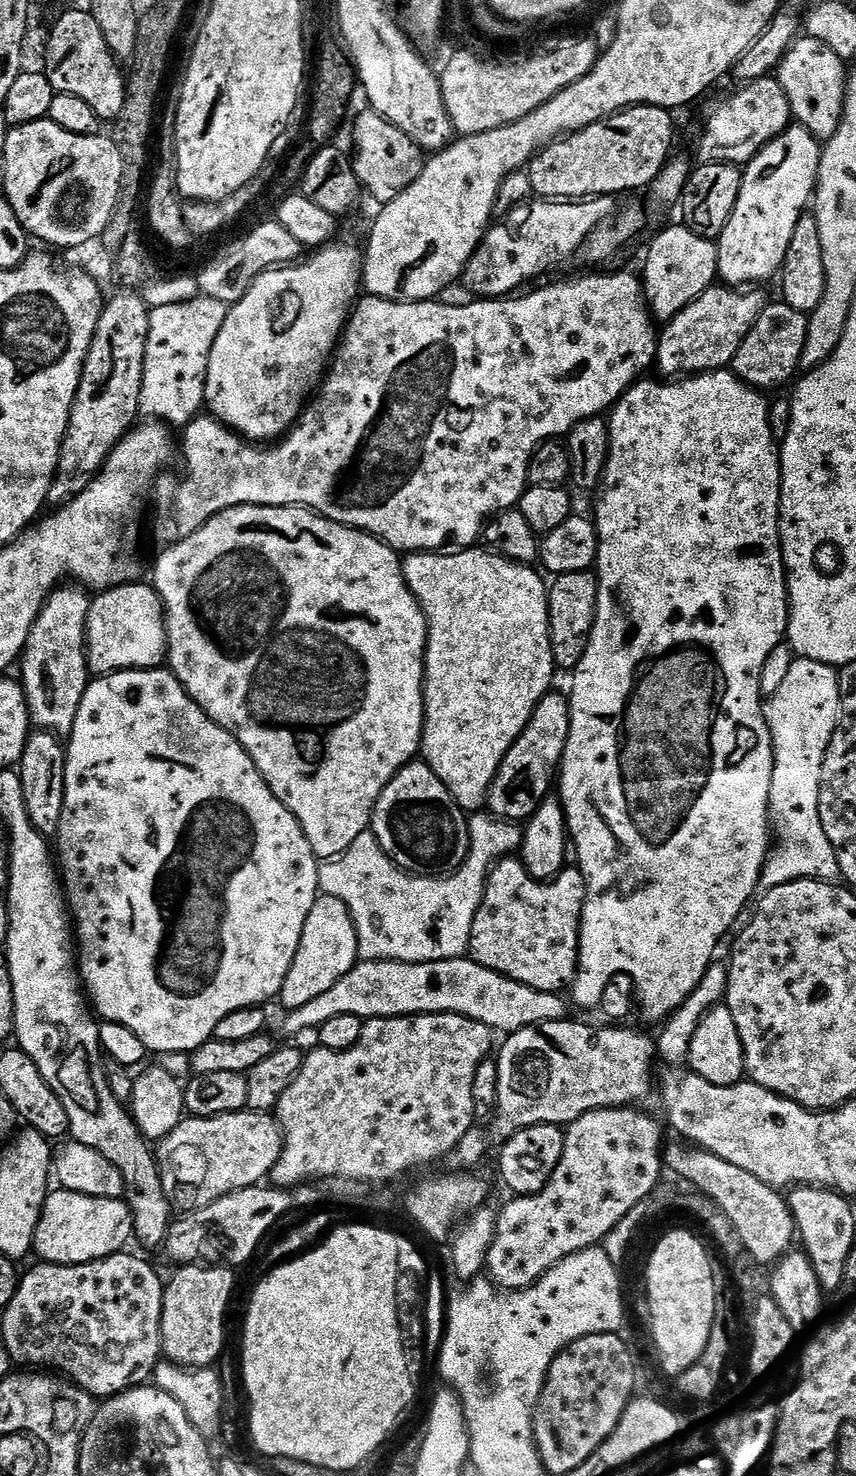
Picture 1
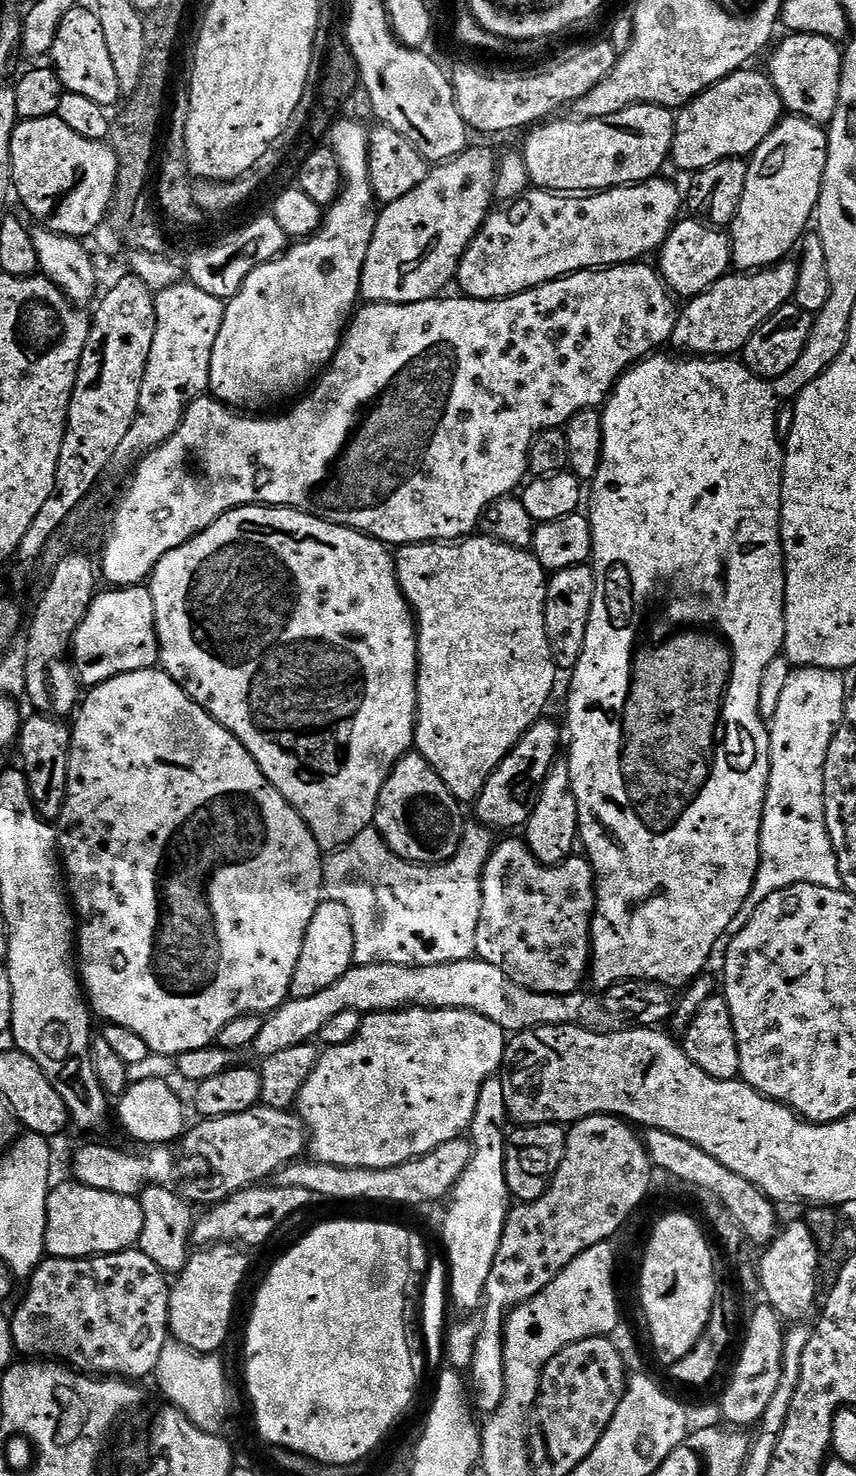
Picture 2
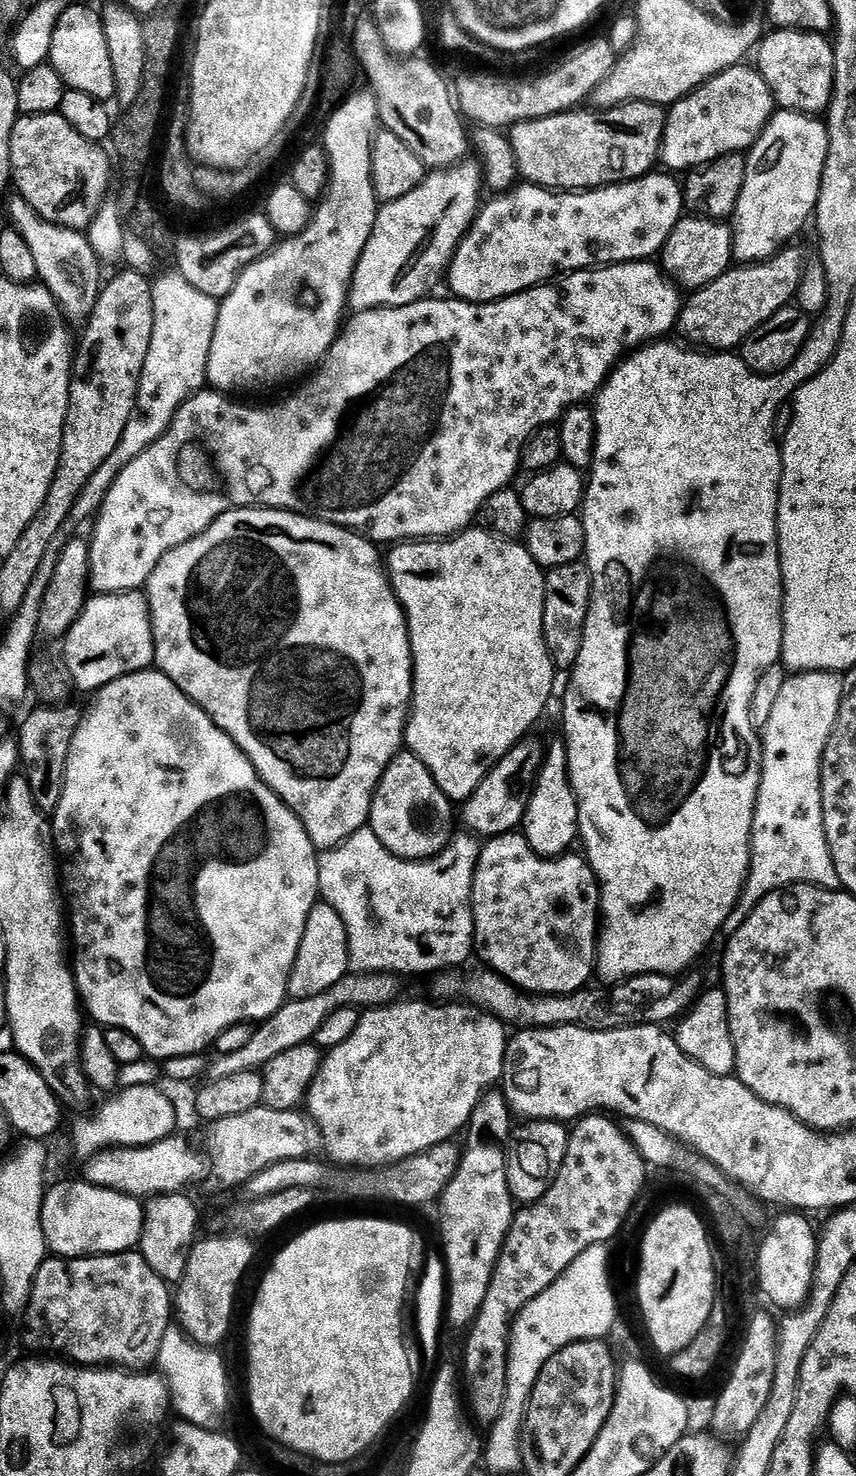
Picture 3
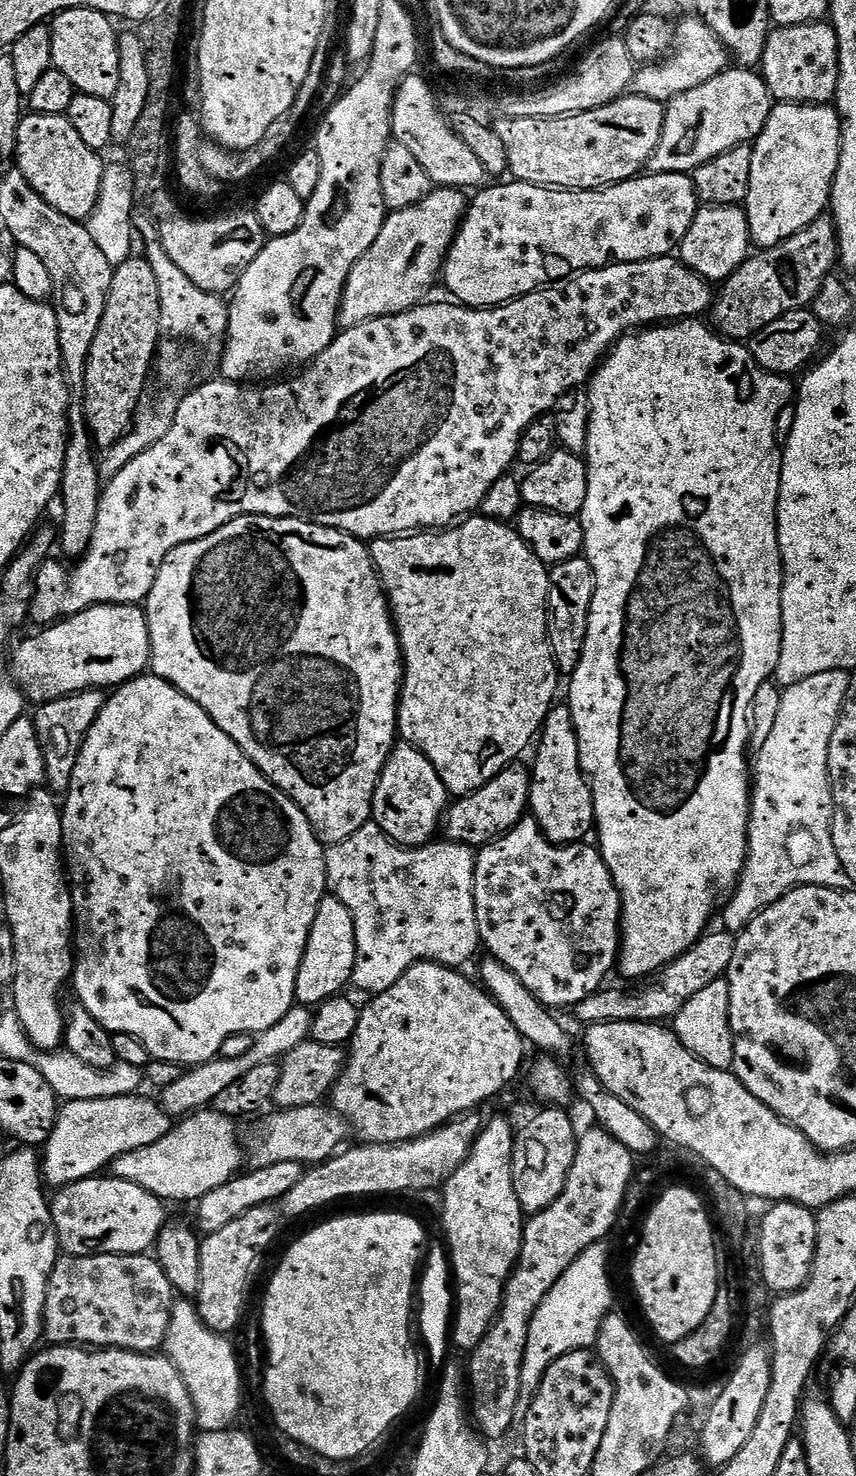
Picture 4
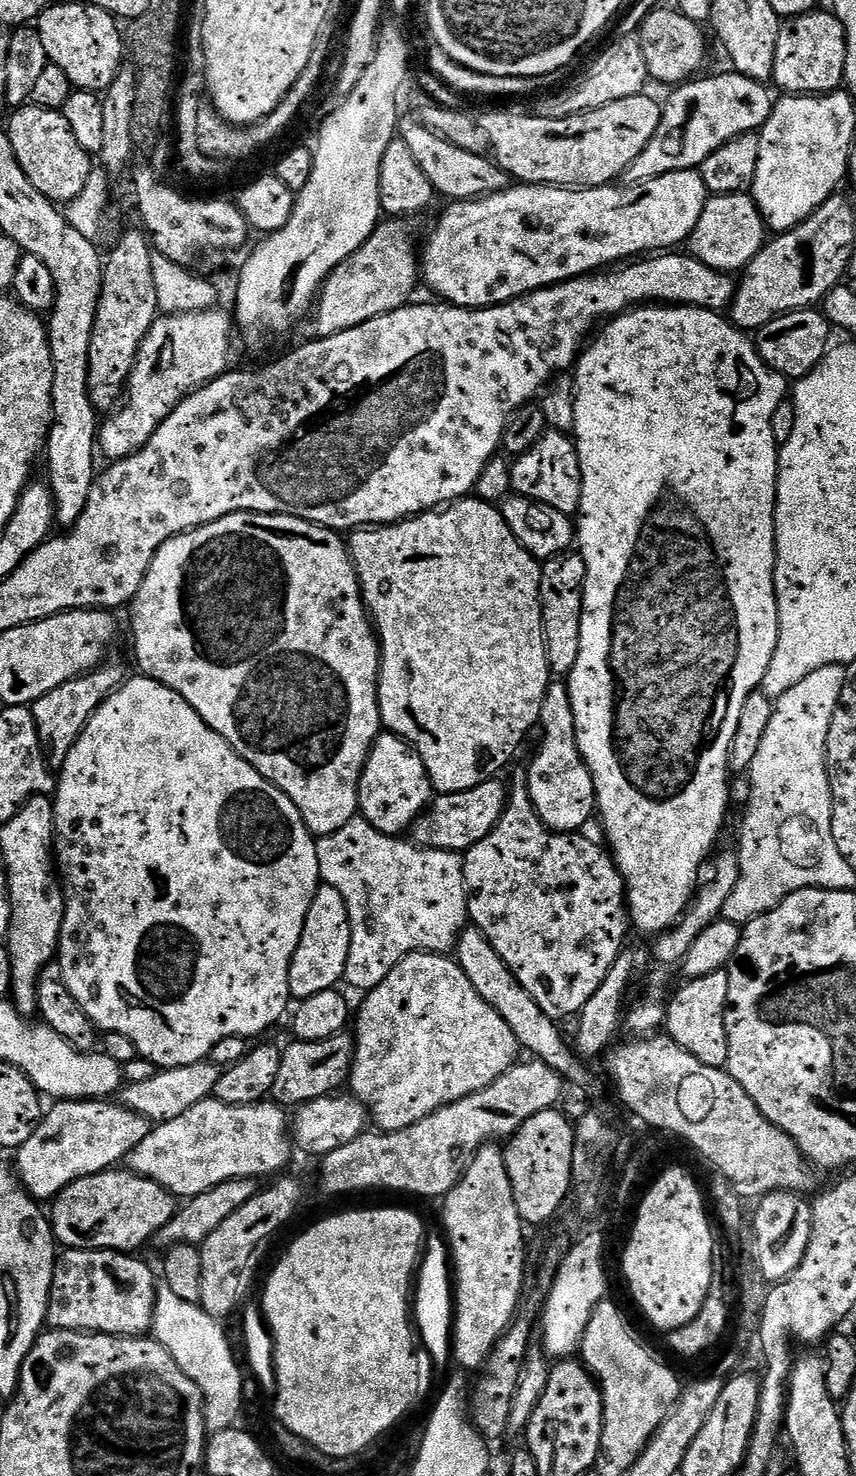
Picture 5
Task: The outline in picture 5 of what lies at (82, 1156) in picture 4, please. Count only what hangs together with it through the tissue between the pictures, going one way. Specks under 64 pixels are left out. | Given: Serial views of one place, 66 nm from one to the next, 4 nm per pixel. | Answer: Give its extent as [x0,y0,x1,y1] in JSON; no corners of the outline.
[14,1100,150,1202]

